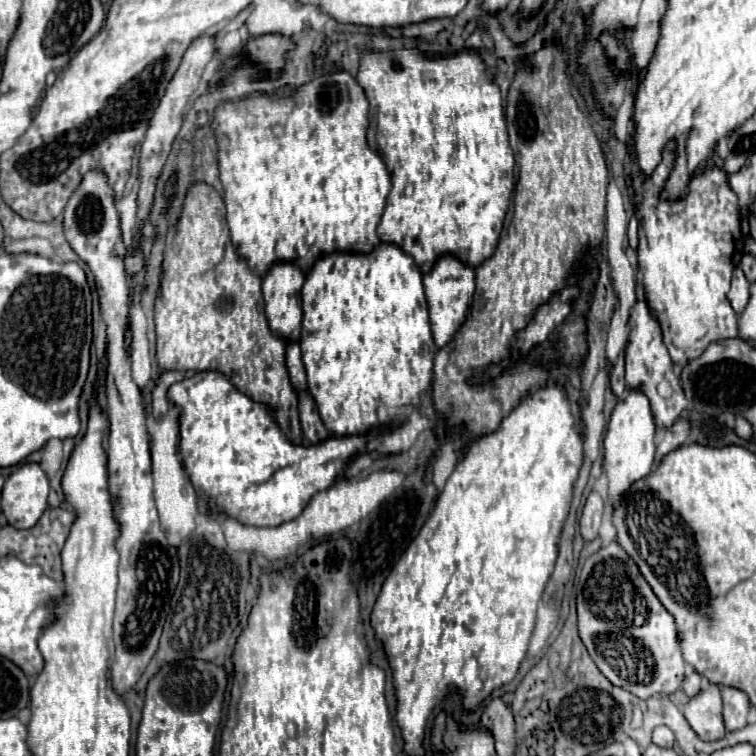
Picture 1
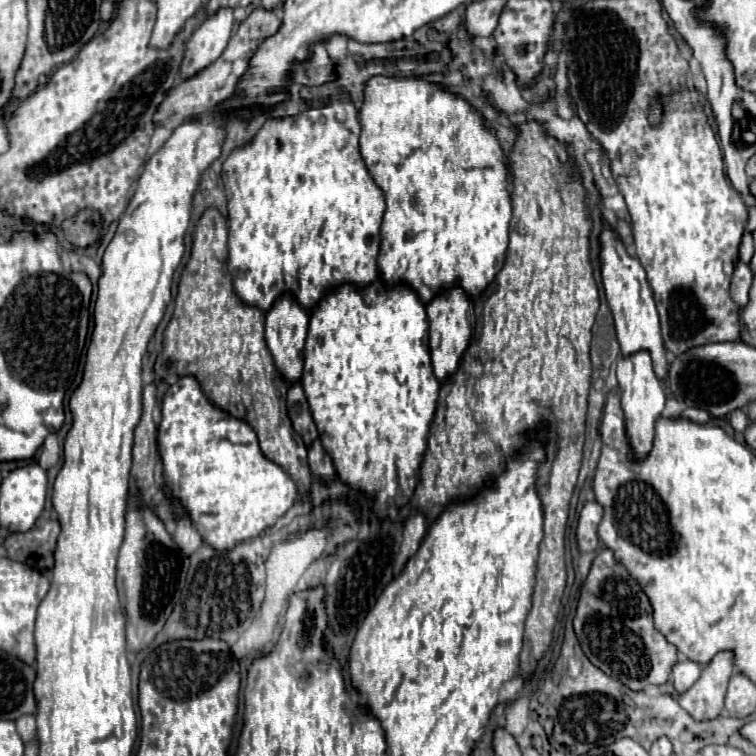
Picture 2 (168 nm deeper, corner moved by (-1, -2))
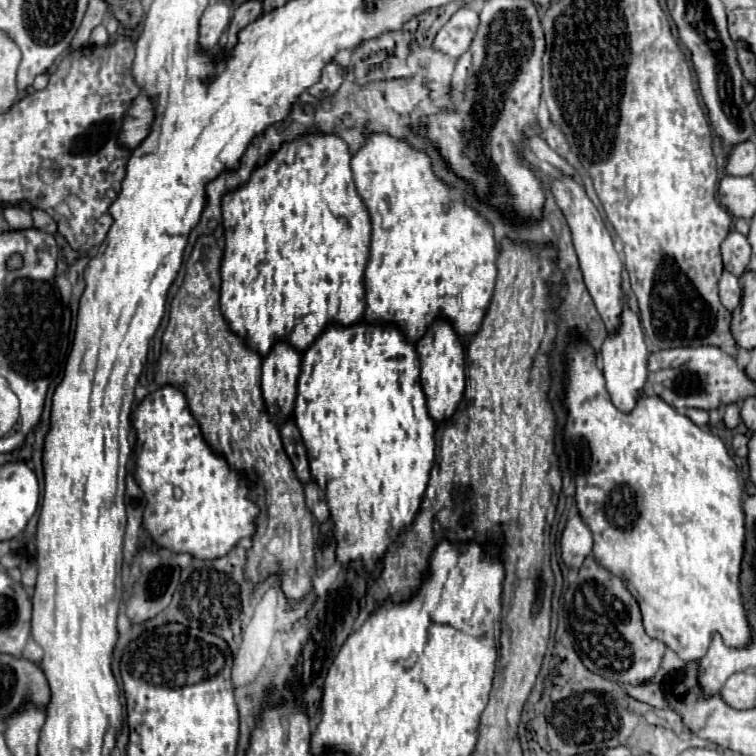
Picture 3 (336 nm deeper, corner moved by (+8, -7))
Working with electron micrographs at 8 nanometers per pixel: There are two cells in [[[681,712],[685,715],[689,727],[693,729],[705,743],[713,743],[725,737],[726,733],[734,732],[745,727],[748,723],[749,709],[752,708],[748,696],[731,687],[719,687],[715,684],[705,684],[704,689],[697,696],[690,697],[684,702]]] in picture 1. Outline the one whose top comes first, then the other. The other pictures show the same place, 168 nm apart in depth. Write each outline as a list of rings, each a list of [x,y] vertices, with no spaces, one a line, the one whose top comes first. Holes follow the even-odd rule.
[[[705,684],[697,696],[684,702],[681,712],[689,727],[705,743],[721,740],[728,732],[722,717],[722,694],[715,684]]]
[[[720,687],[722,694],[722,717],[727,731],[734,732],[748,723],[749,709],[752,708],[748,696],[737,688]]]

